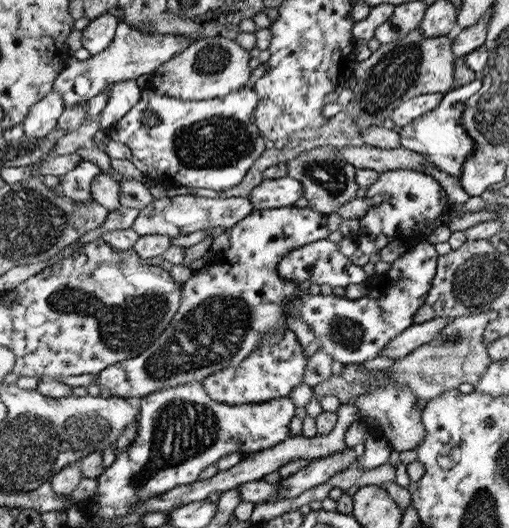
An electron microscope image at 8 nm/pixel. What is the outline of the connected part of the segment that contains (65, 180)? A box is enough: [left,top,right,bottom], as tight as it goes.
[51,161,99,204]

